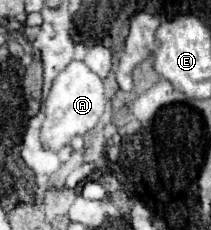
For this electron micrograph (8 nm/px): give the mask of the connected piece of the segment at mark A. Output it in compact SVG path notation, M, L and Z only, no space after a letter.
M70 62L52 82L50 94L44 100L46 120L40 130L40 140L44 150L58 152L70 144L74 136L88 134L104 116L106 110L106 96L102 88L102 80L84 64L84 62Z

